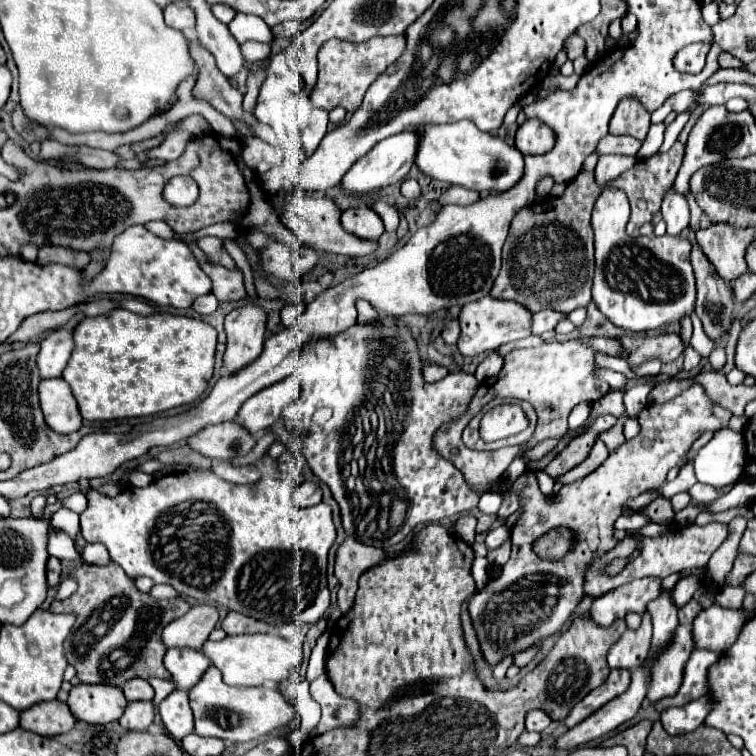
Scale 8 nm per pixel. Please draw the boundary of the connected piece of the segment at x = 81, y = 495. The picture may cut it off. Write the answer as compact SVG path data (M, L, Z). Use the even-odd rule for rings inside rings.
M74 492L68 498L64 498L64 506L70 508L70 510L74 510L74 512L78 512L78 514L86 508L86 504L88 504L86 492Z

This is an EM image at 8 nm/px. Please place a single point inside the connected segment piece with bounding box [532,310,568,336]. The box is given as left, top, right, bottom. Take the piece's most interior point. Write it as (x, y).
(546, 320)

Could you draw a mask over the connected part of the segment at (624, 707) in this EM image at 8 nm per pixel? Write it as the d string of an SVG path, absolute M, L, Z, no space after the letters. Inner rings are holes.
M646 662L632 672L632 682L624 694L620 694L618 698L604 704L600 710L596 710L592 716L588 716L578 726L570 728L564 736L558 738L556 746L574 748L574 746L592 742L592 740L616 730L620 724L632 720L636 716L636 712L640 710L642 700L646 698L648 680L650 680L650 670L648 670L648 662Z

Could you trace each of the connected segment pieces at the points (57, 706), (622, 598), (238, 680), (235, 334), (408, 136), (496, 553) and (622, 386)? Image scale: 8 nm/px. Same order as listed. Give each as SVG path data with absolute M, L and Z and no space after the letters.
M58 700L40 702L20 712L20 728L40 736L58 736L62 732L70 732L74 724L76 718L72 716L70 708Z
M634 580L616 590L610 590L598 598L594 598L590 614L596 624L610 626L614 620L624 618L626 612L646 612L646 604L660 596L660 580Z
M244 634L244 636L226 636L220 642L206 642L202 652L210 662L222 672L224 682L230 686L274 686L294 674L298 674L302 664L302 648L292 644L286 638L272 634Z
M248 302L226 316L224 328L228 336L224 376L232 376L260 356L266 334L266 314L254 302Z
M400 132L394 134L390 138L380 140L366 156L362 156L342 178L342 186L348 192L354 194L368 194L380 188L386 188L398 180L404 180L406 174L410 172L410 168L414 166L416 160L416 152L418 152L418 144L420 144L420 134L418 132Z
M510 540L506 542L508 546L506 546L506 552L502 552L500 548L496 548L496 550L490 550L488 552L488 562L492 564L492 566L504 566L506 562L508 562L508 558L510 558Z
M602 370L600 376L612 386L612 390L626 390L626 384L628 384L628 378L620 372L614 372L614 370Z

